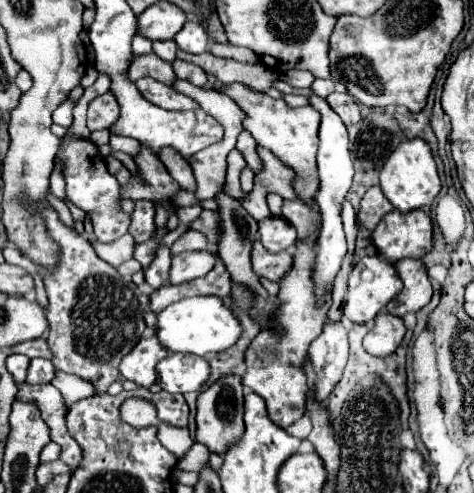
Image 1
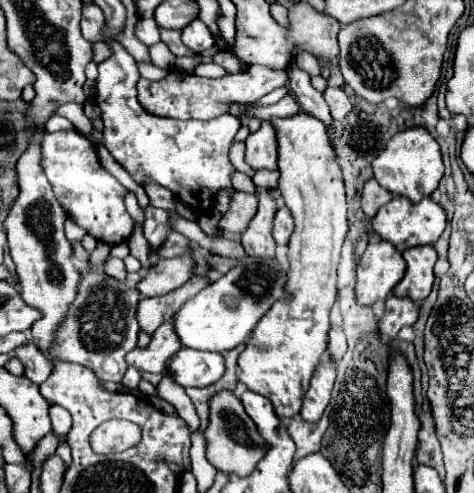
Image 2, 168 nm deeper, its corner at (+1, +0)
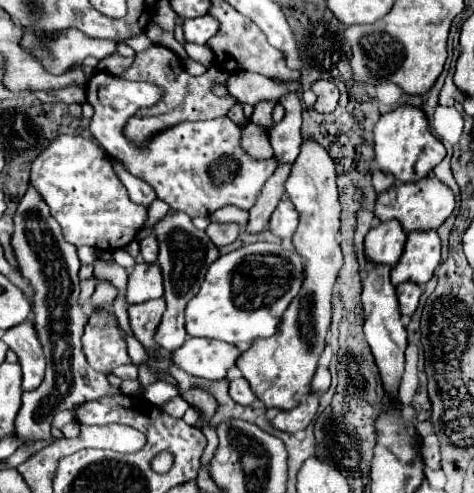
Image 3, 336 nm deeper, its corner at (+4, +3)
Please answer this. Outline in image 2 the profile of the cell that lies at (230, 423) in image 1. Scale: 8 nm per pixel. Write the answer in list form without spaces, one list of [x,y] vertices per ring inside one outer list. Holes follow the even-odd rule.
[[[221,390],[209,400],[209,426],[205,428],[207,440],[207,460],[225,474],[245,476],[253,472],[255,464],[263,456],[263,440],[253,424],[253,420],[245,414],[241,400],[231,390]]]

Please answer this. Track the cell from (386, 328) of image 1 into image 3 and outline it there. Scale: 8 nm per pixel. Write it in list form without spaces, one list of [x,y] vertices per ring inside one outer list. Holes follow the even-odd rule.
[[[412,281],[400,283],[396,287],[396,293],[398,293],[402,315],[412,315],[416,311],[416,307],[418,307],[418,299],[420,299],[420,287],[418,287],[418,283],[412,283]]]

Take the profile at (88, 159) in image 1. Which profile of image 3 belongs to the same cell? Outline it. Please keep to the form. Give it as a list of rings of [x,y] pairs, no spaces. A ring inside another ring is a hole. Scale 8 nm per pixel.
[[[58,135],[32,163],[30,183],[50,207],[68,243],[114,251],[126,247],[146,221],[146,207],[130,201],[126,187],[114,177],[106,151],[82,135]]]

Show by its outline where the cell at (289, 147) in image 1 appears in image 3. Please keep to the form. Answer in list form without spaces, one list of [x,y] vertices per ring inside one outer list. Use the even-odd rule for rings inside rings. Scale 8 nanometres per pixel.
[[[308,141],[306,147],[302,147],[286,181],[286,195],[300,213],[300,225],[292,237],[292,243],[294,249],[306,259],[306,281],[298,297],[294,297],[294,301],[282,315],[282,325],[278,327],[278,333],[270,339],[254,341],[252,347],[244,351],[236,361],[236,367],[250,383],[254,395],[264,401],[268,409],[294,409],[310,393],[310,381],[316,373],[320,353],[326,347],[332,287],[342,267],[336,169],[332,157],[324,153],[318,143]]]

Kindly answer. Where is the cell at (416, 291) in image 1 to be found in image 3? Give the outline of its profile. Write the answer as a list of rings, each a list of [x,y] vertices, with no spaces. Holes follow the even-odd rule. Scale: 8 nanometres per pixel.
[[[434,229],[408,233],[408,241],[398,265],[392,267],[392,283],[414,281],[424,285],[434,275],[436,265],[440,263],[440,237]]]

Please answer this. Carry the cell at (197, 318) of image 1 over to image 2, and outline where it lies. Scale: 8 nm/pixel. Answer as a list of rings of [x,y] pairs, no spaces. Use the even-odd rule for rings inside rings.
[[[249,260],[243,266],[229,270],[217,278],[209,288],[203,288],[195,298],[187,300],[173,314],[173,328],[185,348],[227,352],[249,340],[251,330],[257,326],[261,316],[273,306],[275,300],[285,296],[283,290],[285,274],[277,270],[275,262]]]

